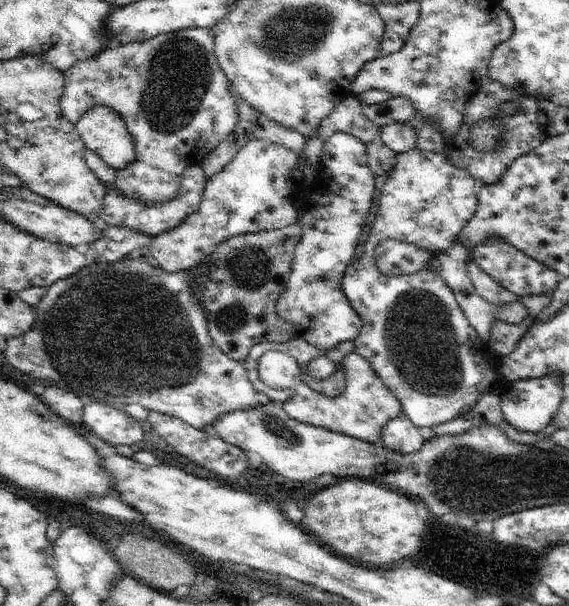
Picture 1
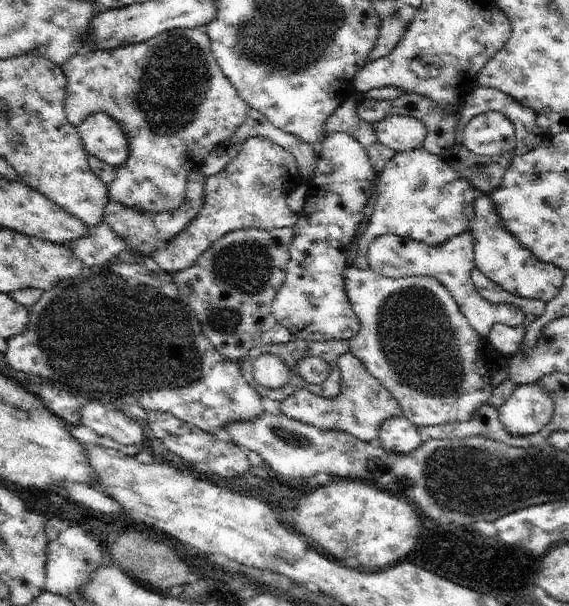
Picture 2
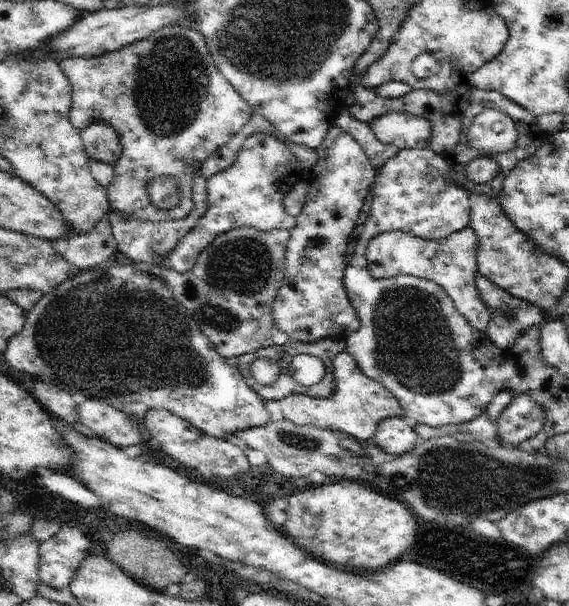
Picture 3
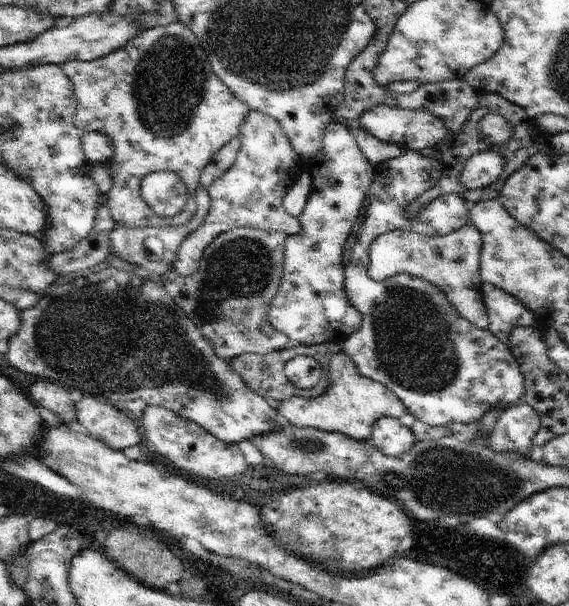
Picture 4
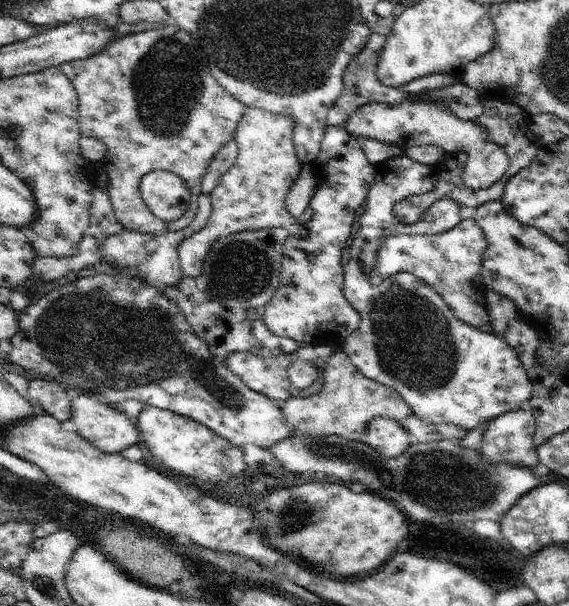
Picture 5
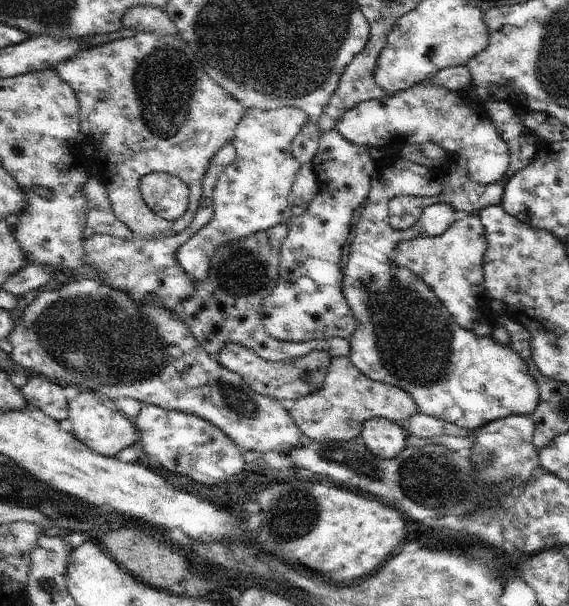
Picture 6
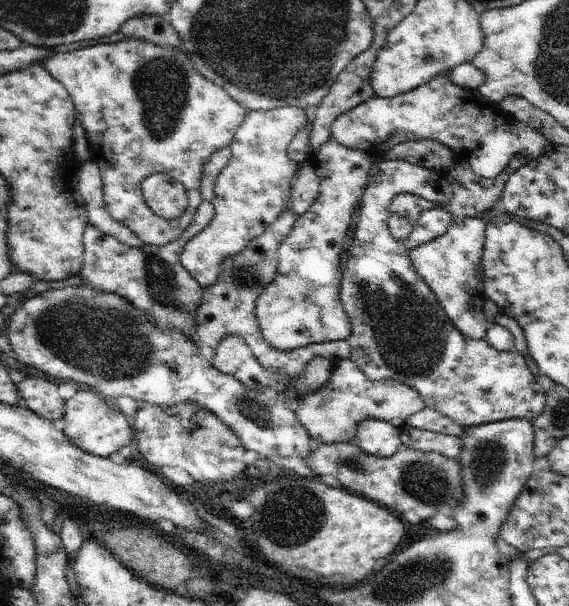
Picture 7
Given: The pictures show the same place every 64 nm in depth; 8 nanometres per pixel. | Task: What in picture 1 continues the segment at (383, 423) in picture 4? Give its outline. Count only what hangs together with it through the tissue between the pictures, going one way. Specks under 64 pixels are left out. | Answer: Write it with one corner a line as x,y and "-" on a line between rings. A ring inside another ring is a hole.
397,416
383,426
381,440
383,440
383,446
389,448
389,452
415,454
425,444
427,436
423,430
413,426
409,418

